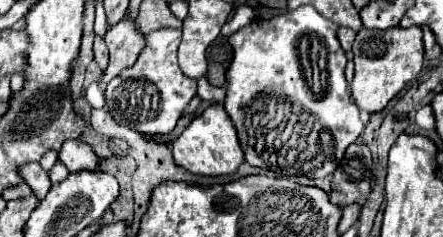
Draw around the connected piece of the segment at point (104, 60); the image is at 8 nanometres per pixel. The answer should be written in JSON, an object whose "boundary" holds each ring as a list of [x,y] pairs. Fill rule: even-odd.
{"boundary":[[[96,37],[96,41],[94,41],[94,59],[100,65],[100,69],[106,69],[106,65],[108,65],[108,47],[106,47],[106,41],[102,37]]]}

